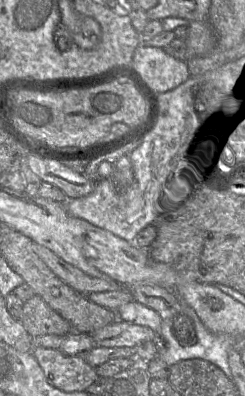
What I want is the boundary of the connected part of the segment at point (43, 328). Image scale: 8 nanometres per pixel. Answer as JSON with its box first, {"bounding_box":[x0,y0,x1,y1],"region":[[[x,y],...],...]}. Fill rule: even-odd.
{"bounding_box":[22,295,72,337],"region":[[[39,295],[24,303],[22,325],[32,337],[48,334],[66,336],[72,332],[71,324]]]}

